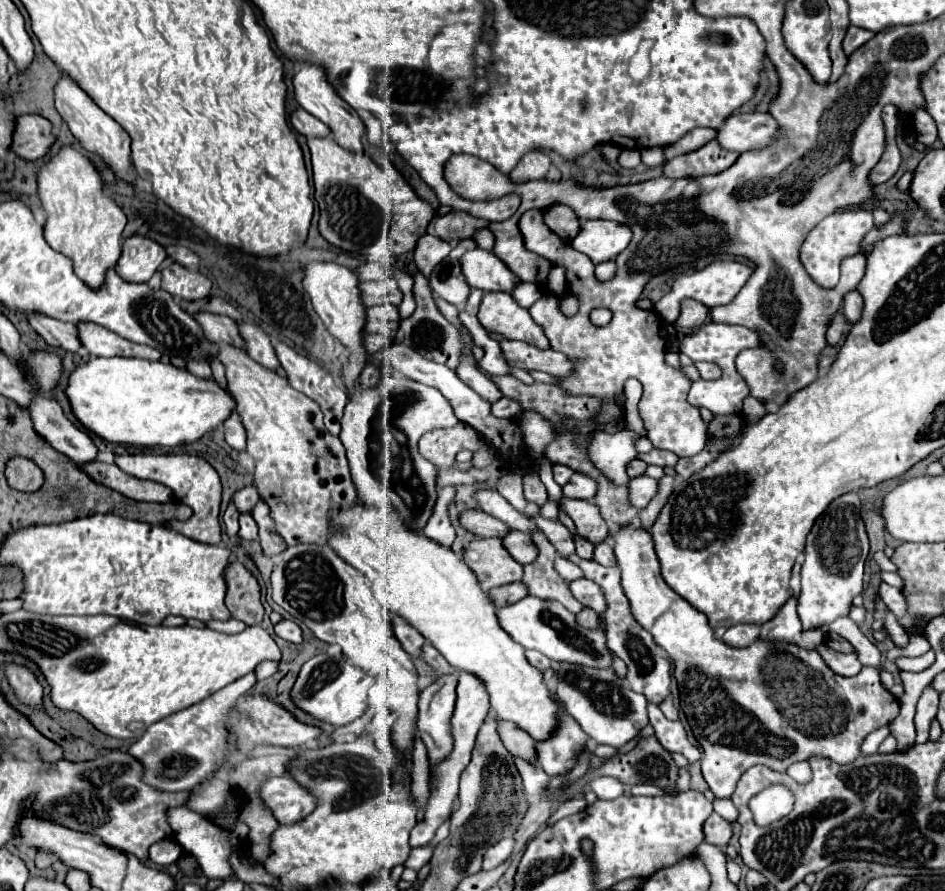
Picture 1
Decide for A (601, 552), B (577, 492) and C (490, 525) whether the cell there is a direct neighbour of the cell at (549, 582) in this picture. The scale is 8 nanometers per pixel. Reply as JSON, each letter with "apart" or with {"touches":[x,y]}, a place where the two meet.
{"A":"apart","B":"apart","C":"apart"}

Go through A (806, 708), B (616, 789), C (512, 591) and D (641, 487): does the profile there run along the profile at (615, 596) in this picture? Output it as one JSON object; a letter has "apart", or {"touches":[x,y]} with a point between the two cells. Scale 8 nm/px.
{"A":{"touches":[631,610]},"B":"apart","C":"apart","D":"apart"}

